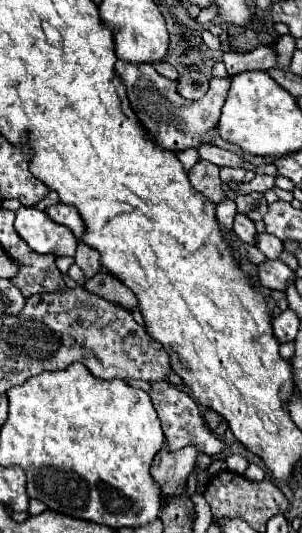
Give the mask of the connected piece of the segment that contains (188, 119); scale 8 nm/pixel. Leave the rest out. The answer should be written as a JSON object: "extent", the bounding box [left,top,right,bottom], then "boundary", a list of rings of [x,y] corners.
{"extent":[115,60,231,152],"boundary":[[[117,60],[115,72],[121,76],[121,80],[125,80],[131,108],[139,116],[145,130],[157,140],[157,144],[177,152],[189,146],[195,148],[199,142],[211,142],[211,128],[219,120],[225,96],[231,86],[231,78],[211,78],[211,88],[205,98],[193,102],[177,92],[177,82],[161,76],[151,64],[129,64]]]}

